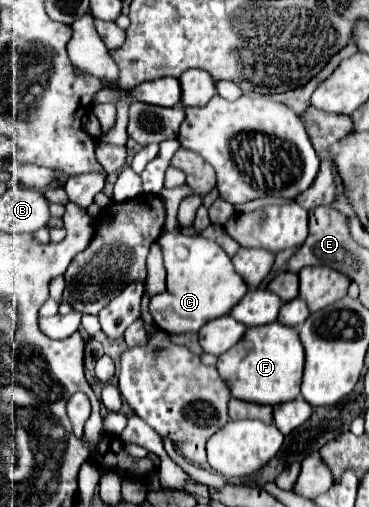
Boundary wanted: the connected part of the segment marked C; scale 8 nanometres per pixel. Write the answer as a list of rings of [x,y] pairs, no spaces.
[[[178,227],[160,237],[160,247],[168,273],[166,291],[152,295],[148,307],[154,325],[160,331],[172,335],[198,331],[204,323],[228,315],[232,307],[246,295],[248,285],[234,271],[230,257],[224,253],[224,249],[218,243],[202,237],[200,233],[186,235]]]

